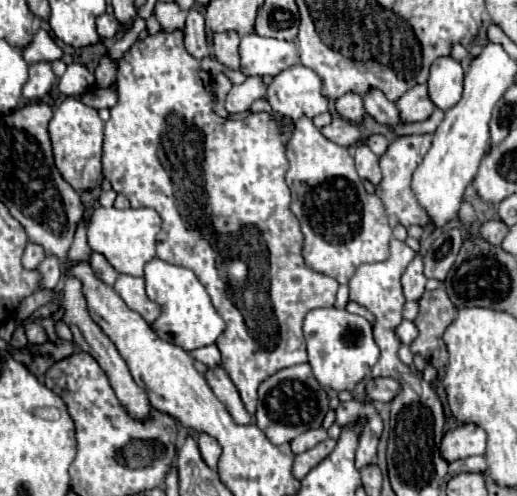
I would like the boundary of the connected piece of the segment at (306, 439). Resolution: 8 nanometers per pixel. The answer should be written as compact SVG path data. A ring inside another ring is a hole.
M320 427L320 429L310 429L310 431L302 433L302 435L298 435L290 445L292 445L294 453L304 453L310 447L318 445L320 441L324 441L324 439L328 439L328 433L326 433L324 427Z

